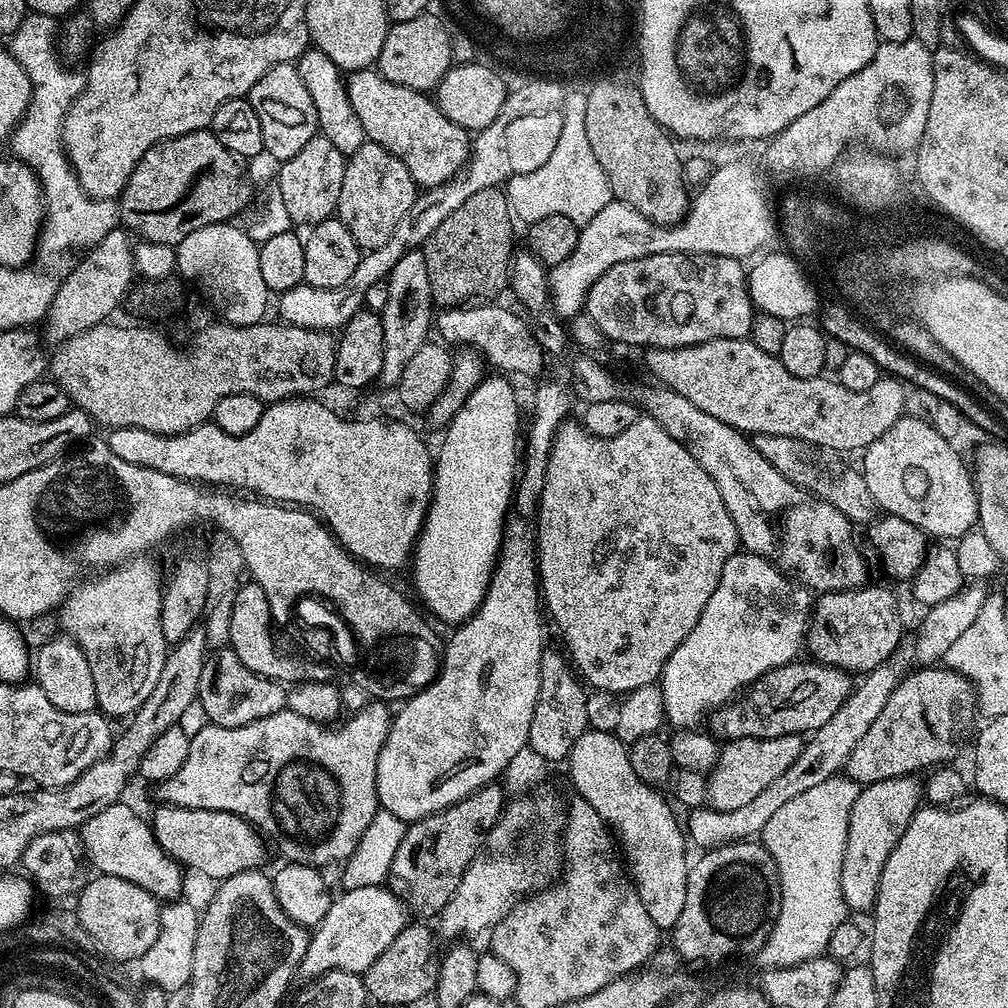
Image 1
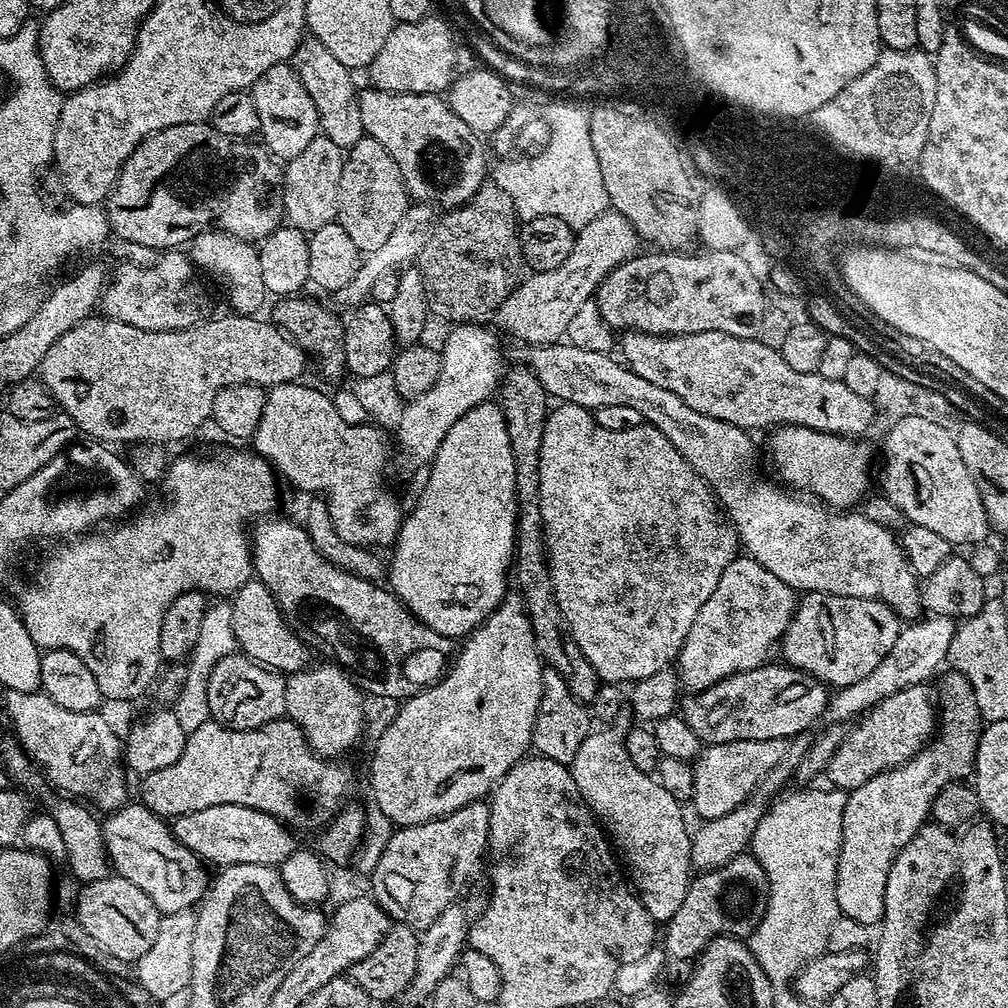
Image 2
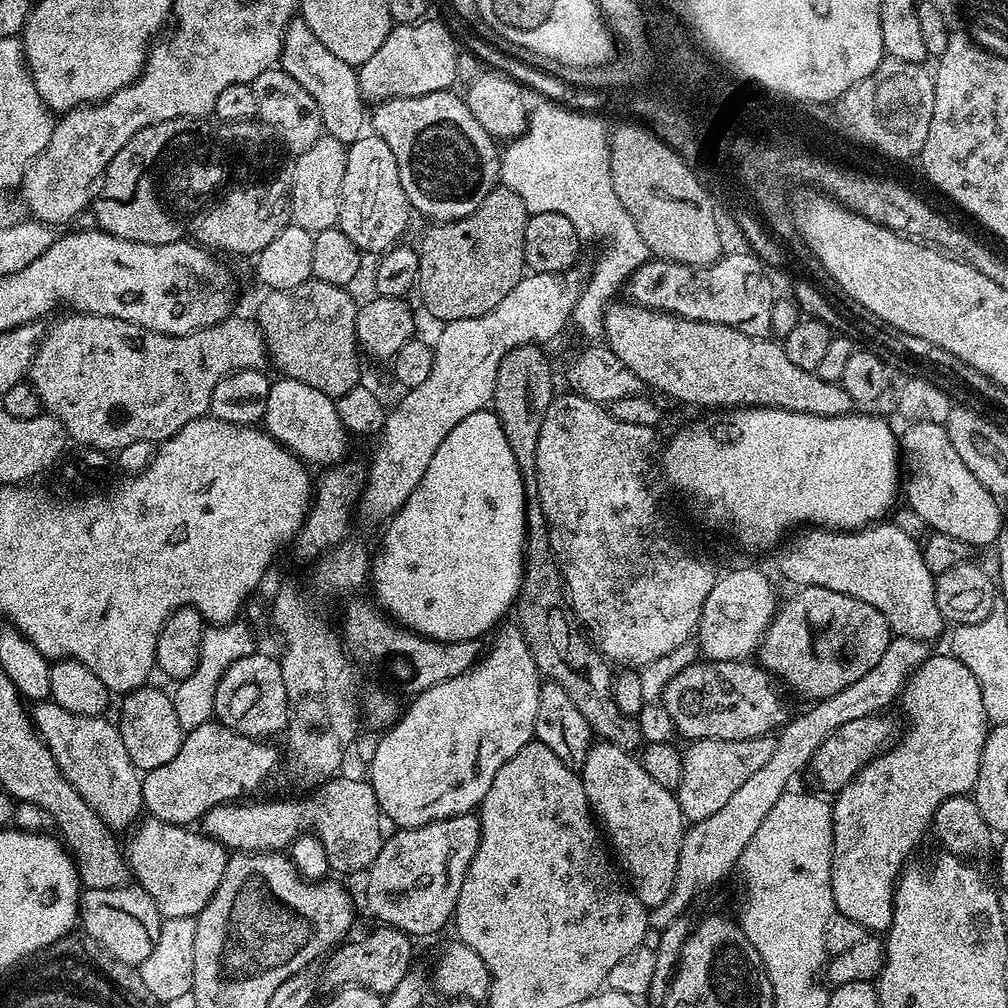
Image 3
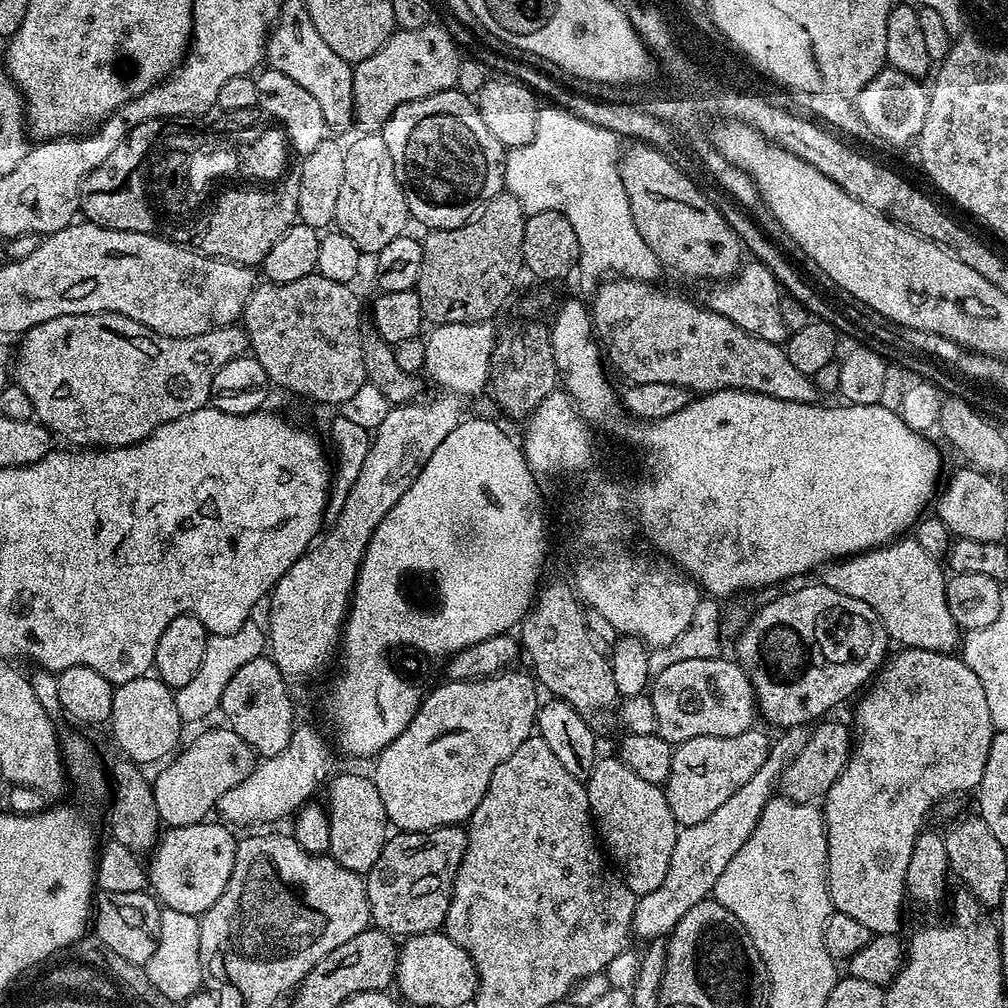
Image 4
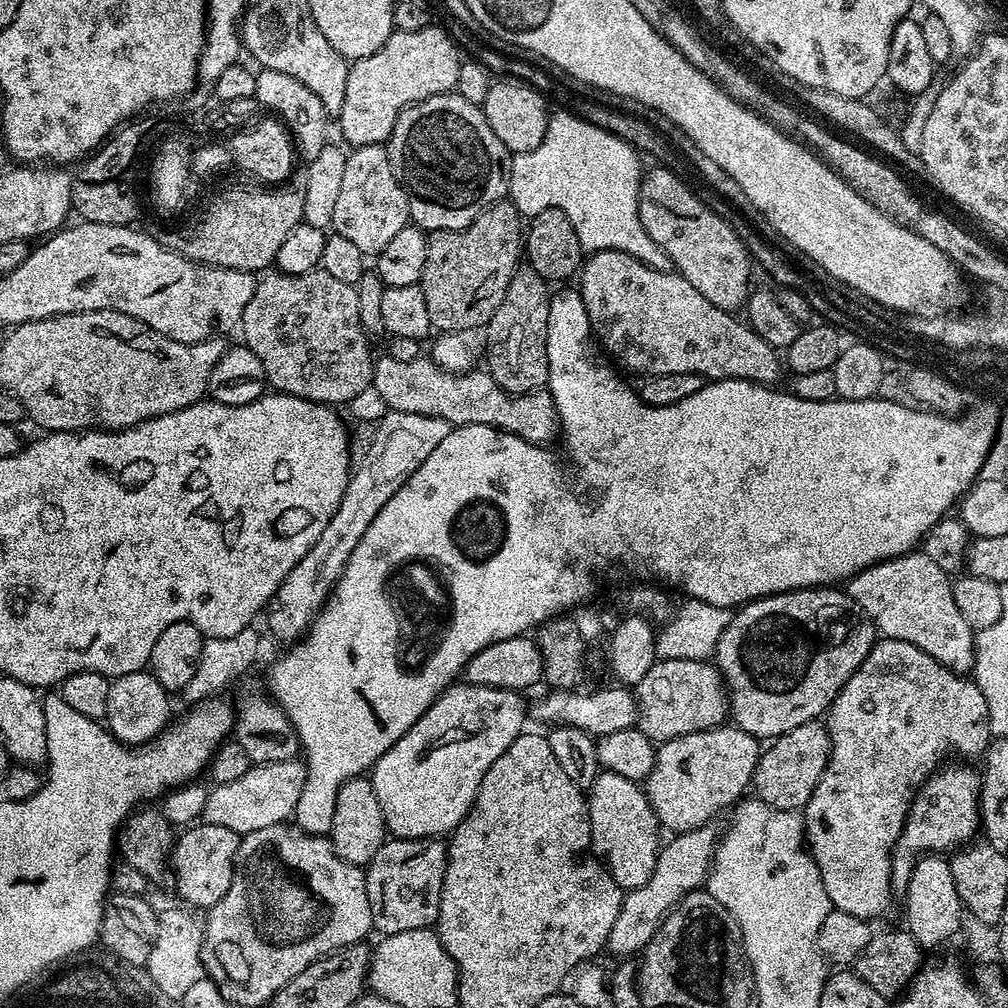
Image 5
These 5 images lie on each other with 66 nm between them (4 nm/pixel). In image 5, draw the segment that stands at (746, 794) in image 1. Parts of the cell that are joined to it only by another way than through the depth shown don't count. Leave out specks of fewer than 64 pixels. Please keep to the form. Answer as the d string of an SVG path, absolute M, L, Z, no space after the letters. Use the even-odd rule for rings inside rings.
M735 726L706 728L663 741L646 779L648 802L659 823L672 834L705 827L719 808L735 805L745 795L761 751L761 741Z

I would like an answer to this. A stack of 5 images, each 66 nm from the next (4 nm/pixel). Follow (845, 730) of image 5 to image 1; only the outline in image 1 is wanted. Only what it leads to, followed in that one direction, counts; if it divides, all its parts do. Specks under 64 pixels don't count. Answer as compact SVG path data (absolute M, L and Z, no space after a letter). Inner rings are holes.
M899 776L882 782L874 782L861 787L858 798L850 810L850 826L846 830L846 850L842 858L842 898L846 906L853 912L871 913L876 907L878 898L878 882L882 878L882 870L886 866L886 858L890 858L890 850L898 846L898 838L906 834L906 826L910 826L910 818L922 804L922 788L915 784L912 776Z

